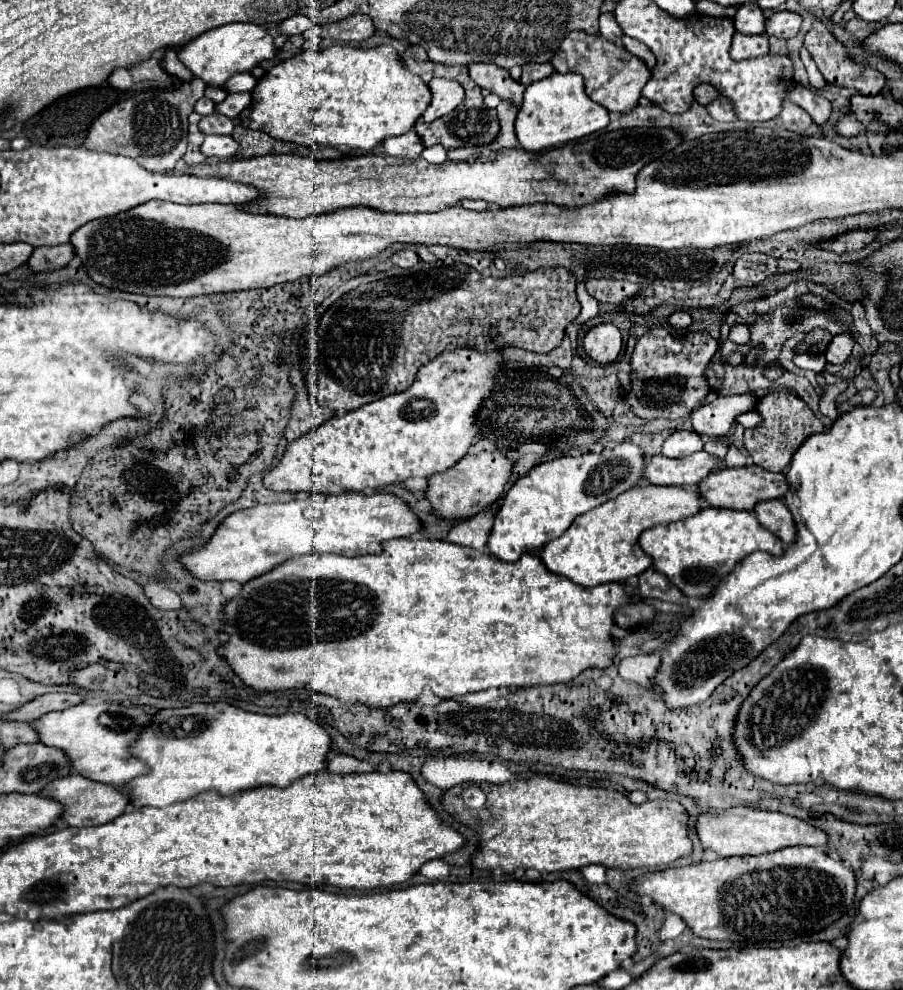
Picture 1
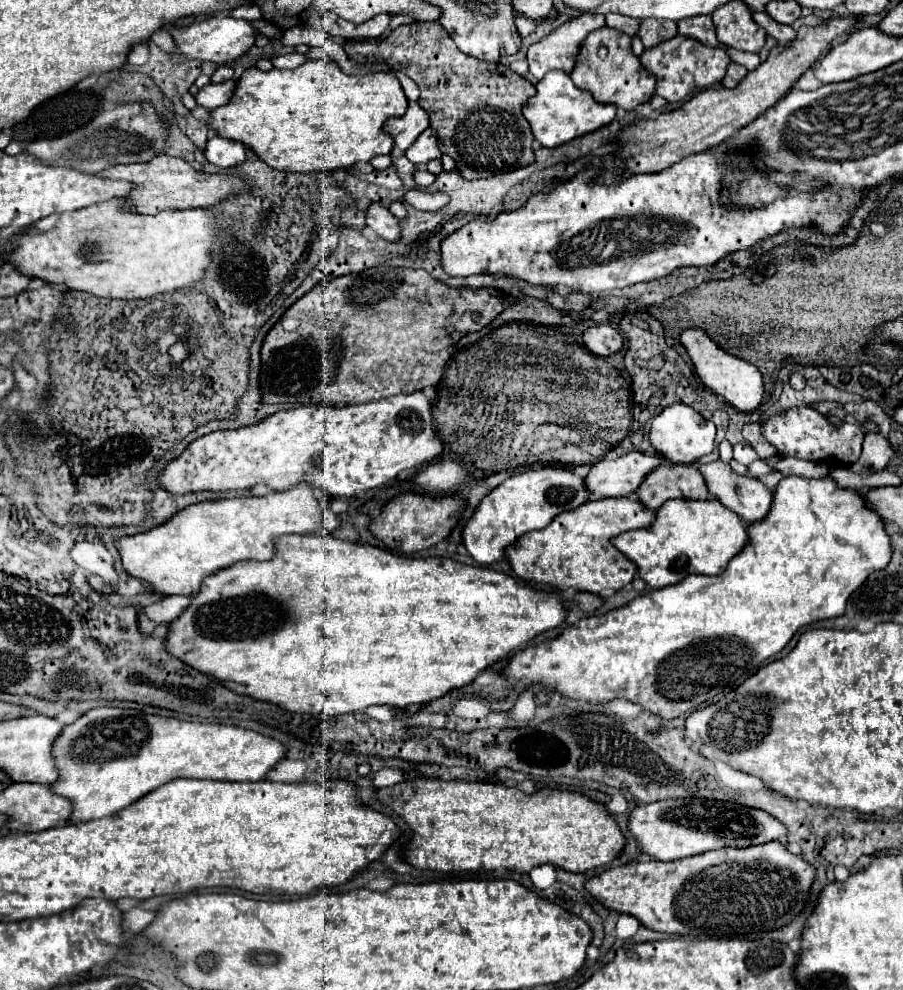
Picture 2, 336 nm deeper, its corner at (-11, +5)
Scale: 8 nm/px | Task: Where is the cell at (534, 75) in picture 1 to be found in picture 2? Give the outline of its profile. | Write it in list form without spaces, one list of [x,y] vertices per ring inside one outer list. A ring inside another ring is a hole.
[[[585,13],[563,23],[551,35],[533,43],[527,51],[529,73],[535,79],[545,77],[545,73],[551,69],[561,69],[565,73],[571,73],[581,41],[587,37],[589,31],[599,29],[601,25],[605,25],[605,17],[595,13]]]

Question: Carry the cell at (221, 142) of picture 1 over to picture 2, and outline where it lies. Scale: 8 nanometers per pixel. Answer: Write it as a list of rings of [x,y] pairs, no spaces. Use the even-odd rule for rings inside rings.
[[[213,137],[207,141],[205,157],[217,167],[233,167],[245,161],[245,145],[225,137]]]

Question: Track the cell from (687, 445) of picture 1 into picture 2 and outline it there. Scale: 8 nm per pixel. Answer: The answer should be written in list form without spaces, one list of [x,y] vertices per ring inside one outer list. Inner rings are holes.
[[[673,403],[665,407],[651,425],[649,433],[651,445],[659,455],[665,455],[669,463],[673,465],[691,465],[699,457],[713,453],[715,449],[715,423],[711,419],[705,419],[701,413],[697,413],[693,407],[683,403]]]

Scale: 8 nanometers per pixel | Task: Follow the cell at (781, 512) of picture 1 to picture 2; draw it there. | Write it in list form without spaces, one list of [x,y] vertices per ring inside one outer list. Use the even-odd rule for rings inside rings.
[[[723,461],[701,465],[699,471],[707,481],[709,493],[727,505],[727,509],[743,517],[745,523],[753,525],[767,517],[773,493],[759,479],[733,473],[731,467]]]

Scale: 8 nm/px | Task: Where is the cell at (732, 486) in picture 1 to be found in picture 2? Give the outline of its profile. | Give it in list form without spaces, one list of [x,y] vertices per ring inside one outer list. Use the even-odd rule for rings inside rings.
[[[661,465],[647,475],[637,489],[639,501],[649,509],[659,509],[669,499],[707,499],[705,477],[693,465]]]

